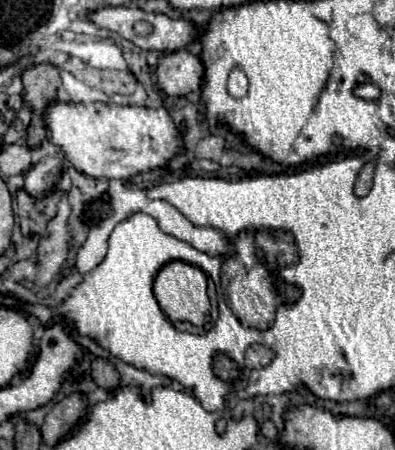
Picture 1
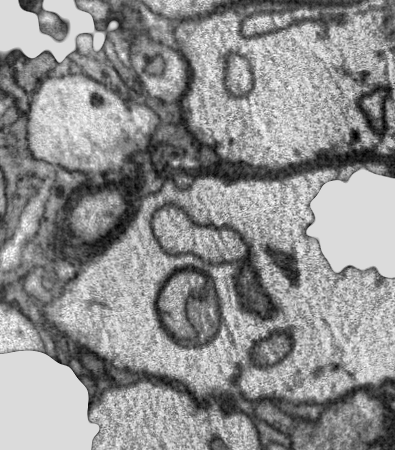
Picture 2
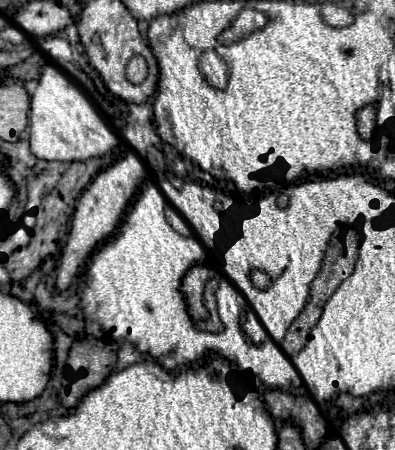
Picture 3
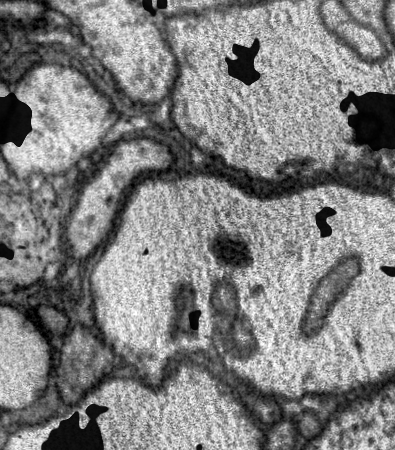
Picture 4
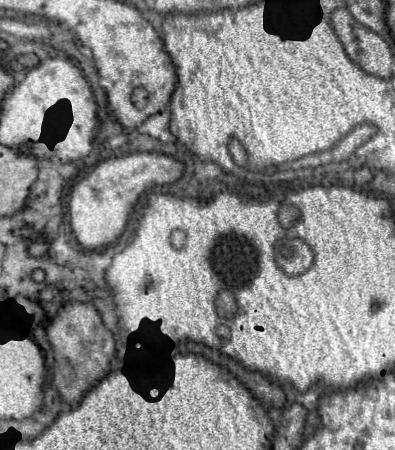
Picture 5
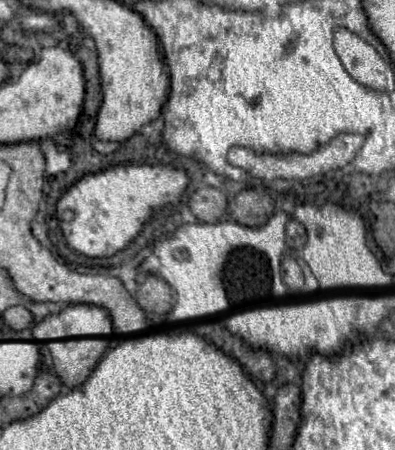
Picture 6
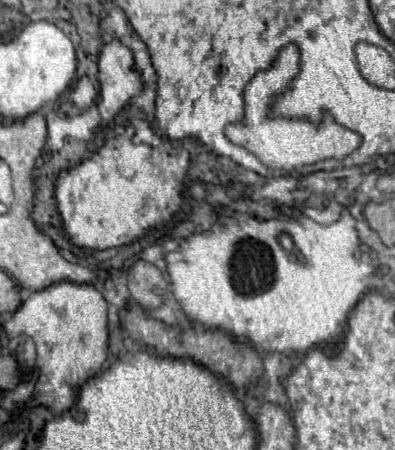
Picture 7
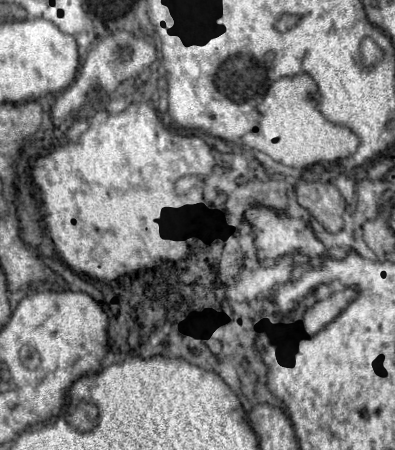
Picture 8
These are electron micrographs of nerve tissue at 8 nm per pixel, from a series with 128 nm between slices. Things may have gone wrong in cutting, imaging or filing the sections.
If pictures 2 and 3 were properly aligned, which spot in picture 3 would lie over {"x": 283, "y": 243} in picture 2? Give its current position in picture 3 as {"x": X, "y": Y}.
{"x": 278, "y": 254}

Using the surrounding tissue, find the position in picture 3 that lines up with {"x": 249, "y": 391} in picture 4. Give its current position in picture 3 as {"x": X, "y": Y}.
{"x": 265, "y": 379}

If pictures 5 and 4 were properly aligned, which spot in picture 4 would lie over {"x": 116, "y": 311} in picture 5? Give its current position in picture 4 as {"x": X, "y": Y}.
{"x": 115, "y": 312}

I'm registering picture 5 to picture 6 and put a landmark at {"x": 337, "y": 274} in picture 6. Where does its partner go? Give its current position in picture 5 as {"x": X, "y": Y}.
{"x": 339, "y": 248}

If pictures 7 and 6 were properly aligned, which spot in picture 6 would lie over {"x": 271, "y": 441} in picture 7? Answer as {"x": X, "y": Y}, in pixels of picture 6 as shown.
{"x": 279, "y": 430}

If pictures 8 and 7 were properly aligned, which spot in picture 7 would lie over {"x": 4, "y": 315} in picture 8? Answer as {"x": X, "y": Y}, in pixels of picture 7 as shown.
{"x": 0, "y": 307}

